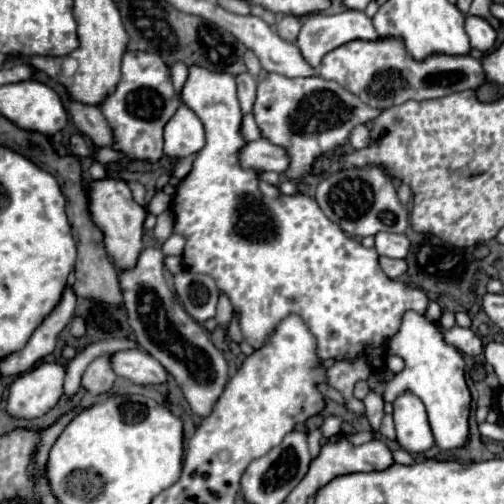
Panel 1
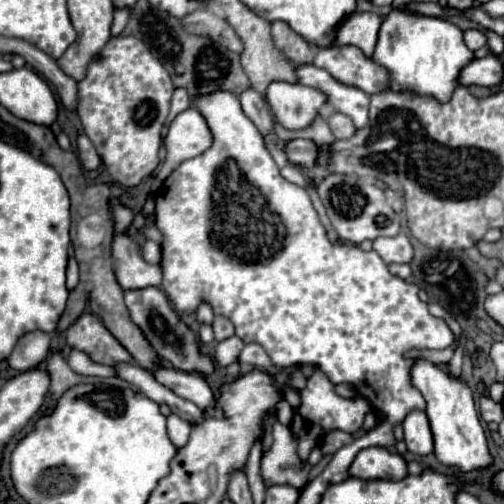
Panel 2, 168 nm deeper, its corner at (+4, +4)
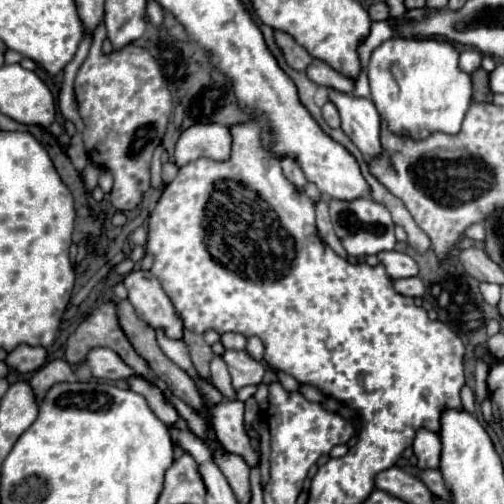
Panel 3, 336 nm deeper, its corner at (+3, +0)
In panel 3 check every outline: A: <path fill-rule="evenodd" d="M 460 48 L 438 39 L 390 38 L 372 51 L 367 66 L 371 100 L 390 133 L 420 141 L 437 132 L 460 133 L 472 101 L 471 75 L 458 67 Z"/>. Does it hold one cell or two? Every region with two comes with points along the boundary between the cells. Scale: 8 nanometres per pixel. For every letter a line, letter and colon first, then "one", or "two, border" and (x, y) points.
A: one

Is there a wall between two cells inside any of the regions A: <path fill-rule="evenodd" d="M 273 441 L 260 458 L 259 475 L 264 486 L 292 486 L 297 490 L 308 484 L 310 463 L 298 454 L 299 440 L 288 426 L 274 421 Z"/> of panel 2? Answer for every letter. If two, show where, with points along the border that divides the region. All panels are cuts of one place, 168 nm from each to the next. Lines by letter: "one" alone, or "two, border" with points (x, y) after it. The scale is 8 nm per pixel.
A: one

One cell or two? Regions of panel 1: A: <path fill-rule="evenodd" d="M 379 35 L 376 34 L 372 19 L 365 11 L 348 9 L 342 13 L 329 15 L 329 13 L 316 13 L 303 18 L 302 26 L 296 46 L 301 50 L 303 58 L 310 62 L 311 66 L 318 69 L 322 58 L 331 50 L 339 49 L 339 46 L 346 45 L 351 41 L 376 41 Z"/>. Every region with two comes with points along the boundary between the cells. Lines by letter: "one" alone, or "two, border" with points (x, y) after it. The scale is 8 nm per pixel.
A: one

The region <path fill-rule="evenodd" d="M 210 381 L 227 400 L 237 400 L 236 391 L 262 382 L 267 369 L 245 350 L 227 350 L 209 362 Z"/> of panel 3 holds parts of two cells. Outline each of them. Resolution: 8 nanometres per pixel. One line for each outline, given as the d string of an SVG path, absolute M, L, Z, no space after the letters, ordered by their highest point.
M227 350L221 354L227 365L234 390L249 385L258 385L262 382L267 369L261 361L256 361L245 350Z
M213 355L209 362L211 378L210 381L227 400L237 400L236 391L232 386L231 376L227 365L221 355Z

